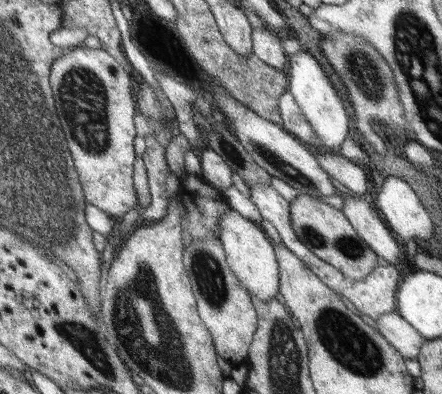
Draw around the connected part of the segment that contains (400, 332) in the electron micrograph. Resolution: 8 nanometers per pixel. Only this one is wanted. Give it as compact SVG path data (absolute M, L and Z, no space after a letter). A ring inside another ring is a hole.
M394 312L384 314L373 323L404 357L412 360L419 358L425 338L400 314Z

